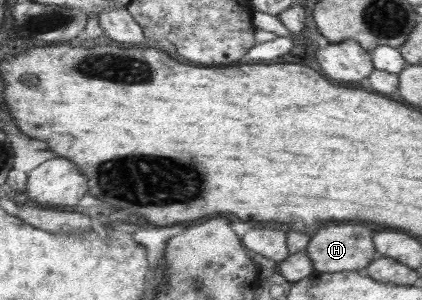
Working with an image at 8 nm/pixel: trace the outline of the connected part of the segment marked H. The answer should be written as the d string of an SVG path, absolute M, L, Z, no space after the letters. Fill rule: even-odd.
M356 221L348 224L327 223L319 225L317 231L311 236L306 249L314 271L332 273L356 270L363 272L365 267L377 257L373 234L368 227L358 225Z

